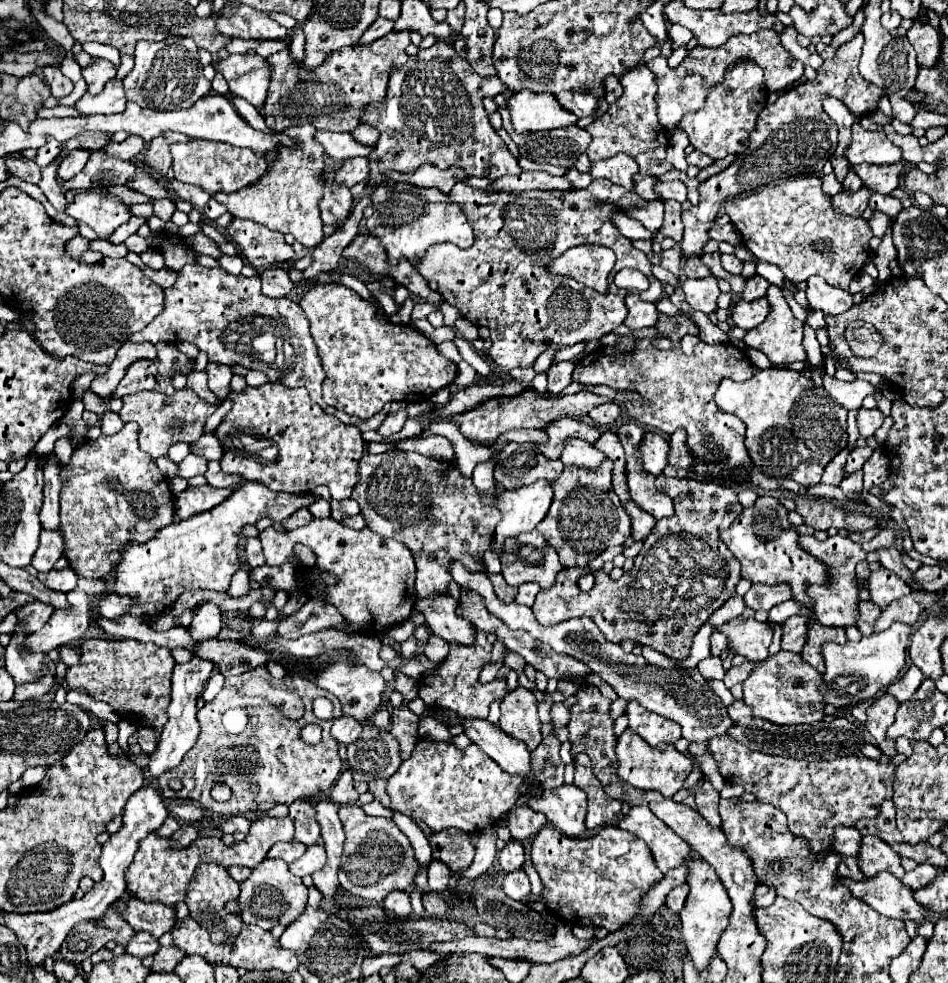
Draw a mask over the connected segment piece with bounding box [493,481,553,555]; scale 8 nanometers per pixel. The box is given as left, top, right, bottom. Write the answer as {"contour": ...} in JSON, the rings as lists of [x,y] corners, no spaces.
{"contour":[[[537,481],[529,487],[519,487],[515,491],[499,493],[501,521],[495,529],[493,553],[503,555],[505,539],[517,537],[519,533],[533,531],[539,521],[547,515],[551,507],[553,491],[547,481]]]}

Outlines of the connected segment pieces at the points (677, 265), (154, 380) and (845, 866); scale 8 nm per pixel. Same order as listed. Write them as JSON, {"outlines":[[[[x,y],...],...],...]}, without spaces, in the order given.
{"outlines":[[[[675,243],[671,249],[667,251],[661,251],[661,253],[655,253],[653,251],[647,254],[649,261],[654,265],[660,265],[665,267],[667,271],[671,271],[675,277],[679,278],[681,275],[681,245]]],[[[139,359],[133,365],[129,365],[113,397],[123,397],[123,395],[131,395],[137,391],[151,391],[151,389],[161,391],[165,395],[173,395],[175,389],[171,385],[171,377],[161,375],[157,367],[159,367],[159,361],[151,361],[151,359]]],[[[845,857],[845,861],[841,863],[839,869],[839,877],[849,877],[849,879],[865,879],[865,875],[861,873],[859,865],[857,865],[857,859],[855,857]]]]}

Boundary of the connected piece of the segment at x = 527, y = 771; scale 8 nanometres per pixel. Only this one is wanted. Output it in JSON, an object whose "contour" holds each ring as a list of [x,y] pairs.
{"contour":[[[463,719],[465,735],[481,747],[493,761],[499,763],[499,767],[511,775],[521,775],[527,781],[527,797],[539,799],[543,795],[541,783],[533,777],[531,767],[531,751],[523,741],[515,741],[513,737],[507,737],[507,733],[501,733],[499,725],[493,725],[485,719]]]}

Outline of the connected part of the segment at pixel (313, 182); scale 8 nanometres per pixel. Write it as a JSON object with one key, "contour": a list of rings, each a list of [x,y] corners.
{"contour":[[[293,125],[283,131],[295,141],[293,147],[283,147],[281,155],[271,163],[269,173],[261,181],[235,193],[215,193],[213,199],[223,203],[233,217],[263,223],[271,231],[291,233],[301,245],[313,247],[323,241],[323,221],[319,201],[325,189],[325,163],[321,143],[315,141],[315,125]]]}

